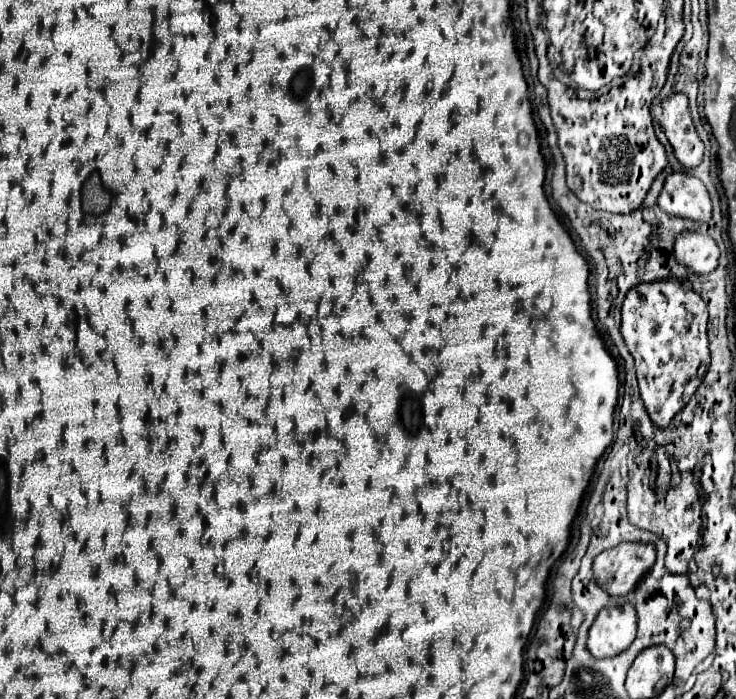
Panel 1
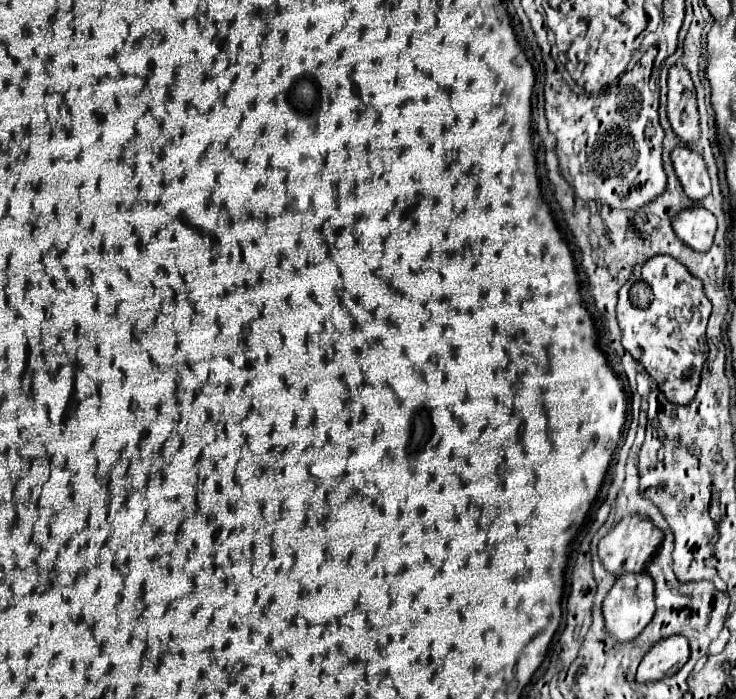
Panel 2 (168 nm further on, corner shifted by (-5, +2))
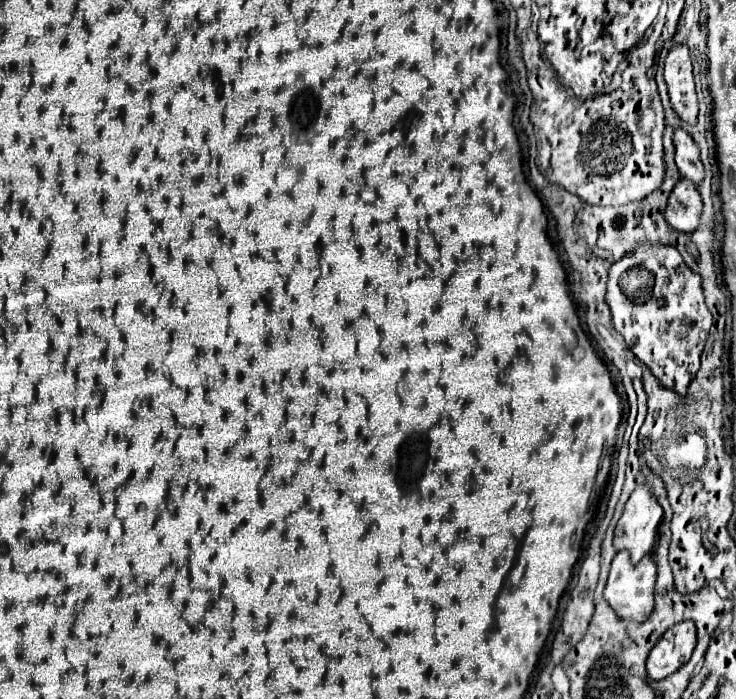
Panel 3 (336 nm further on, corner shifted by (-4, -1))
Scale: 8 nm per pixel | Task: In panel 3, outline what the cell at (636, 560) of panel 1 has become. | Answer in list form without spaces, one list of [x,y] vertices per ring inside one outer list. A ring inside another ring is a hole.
[[[639,486],[627,500],[623,516],[617,522],[613,536],[615,550],[627,550],[629,562],[637,564],[643,556],[653,552],[661,518],[663,510],[651,496],[649,486]]]

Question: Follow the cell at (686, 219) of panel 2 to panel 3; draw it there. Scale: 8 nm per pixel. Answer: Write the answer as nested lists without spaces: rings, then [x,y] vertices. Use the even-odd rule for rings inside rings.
[[[679,180],[673,188],[665,212],[665,222],[677,232],[695,232],[703,214],[703,200],[689,180]]]

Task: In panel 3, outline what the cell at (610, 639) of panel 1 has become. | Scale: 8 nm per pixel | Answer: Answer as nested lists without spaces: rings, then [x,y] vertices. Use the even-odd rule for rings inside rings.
[[[619,552],[609,570],[609,578],[603,590],[603,598],[611,604],[611,608],[617,612],[619,618],[631,620],[631,622],[645,622],[653,612],[653,586],[655,586],[655,562],[653,556],[645,556],[639,564],[627,564],[627,552]]]

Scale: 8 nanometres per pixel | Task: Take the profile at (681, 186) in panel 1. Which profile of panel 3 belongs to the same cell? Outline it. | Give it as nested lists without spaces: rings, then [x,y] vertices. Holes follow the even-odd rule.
[[[675,130],[673,144],[675,144],[675,164],[679,168],[679,174],[691,180],[695,186],[699,186],[705,178],[705,170],[695,140],[685,130]]]

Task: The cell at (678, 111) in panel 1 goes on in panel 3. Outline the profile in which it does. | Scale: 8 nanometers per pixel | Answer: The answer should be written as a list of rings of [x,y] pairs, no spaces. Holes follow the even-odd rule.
[[[677,44],[669,50],[665,60],[665,82],[675,114],[685,124],[697,122],[697,96],[691,74],[691,58],[685,44]]]

